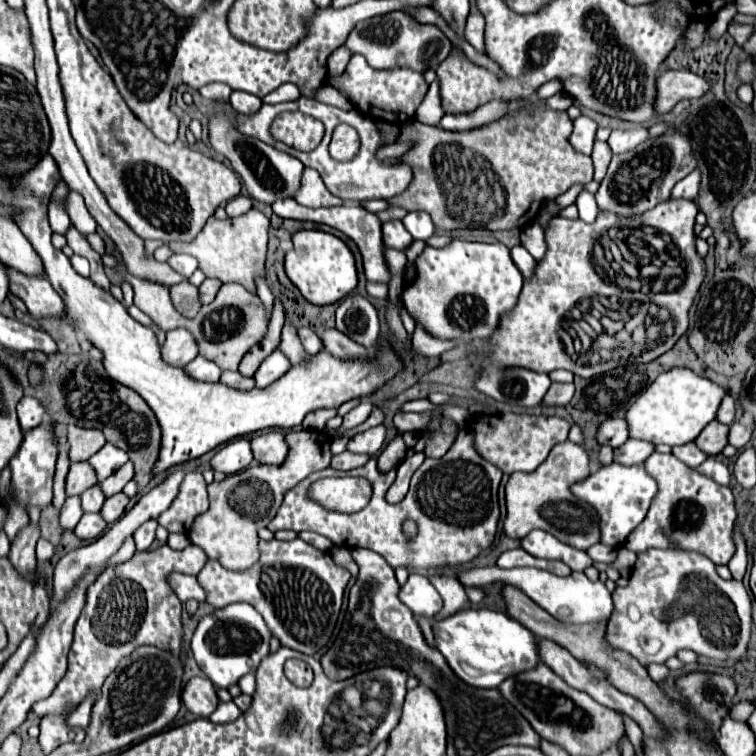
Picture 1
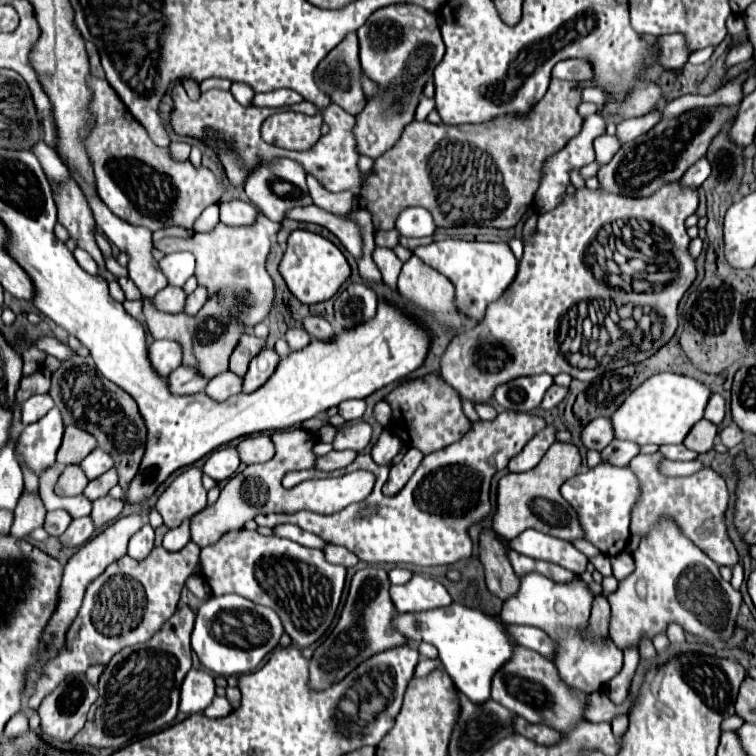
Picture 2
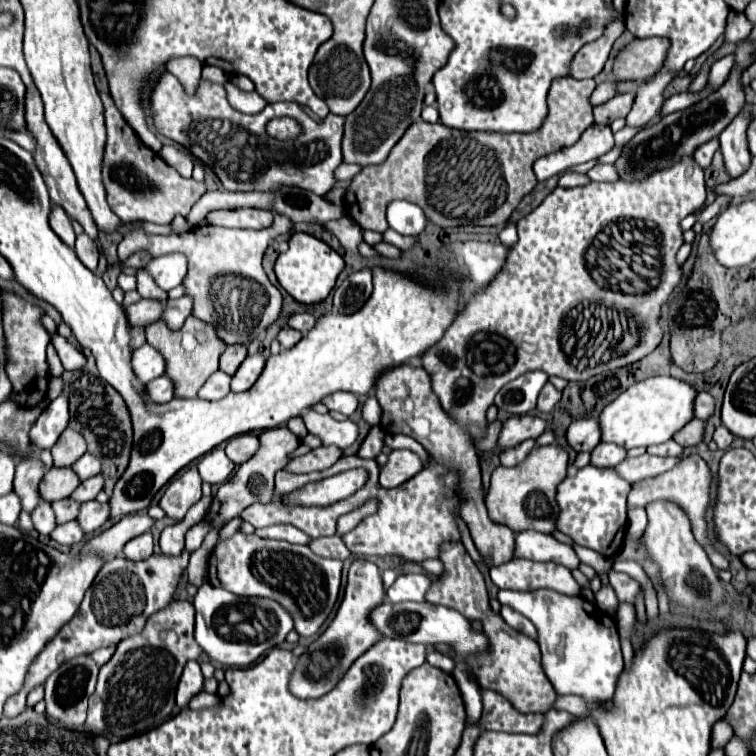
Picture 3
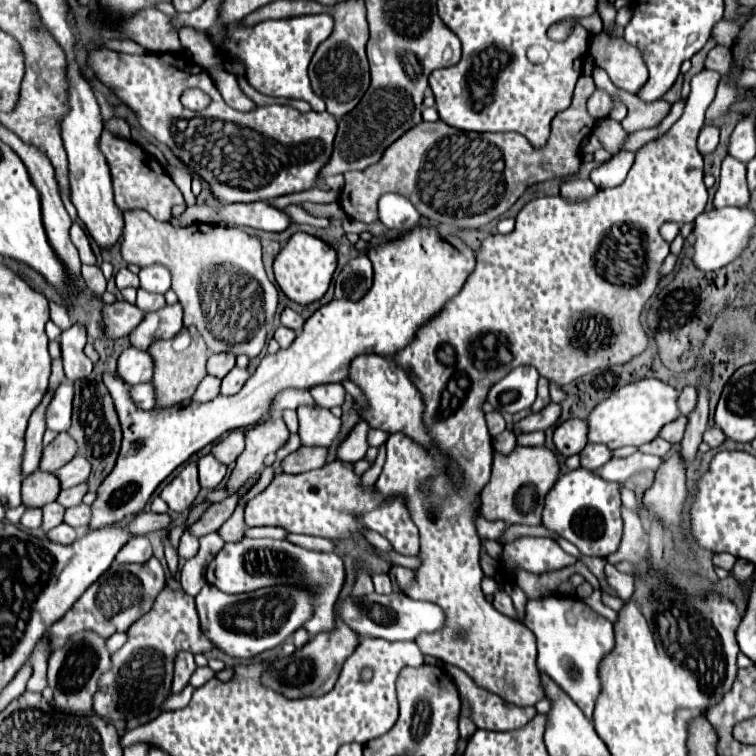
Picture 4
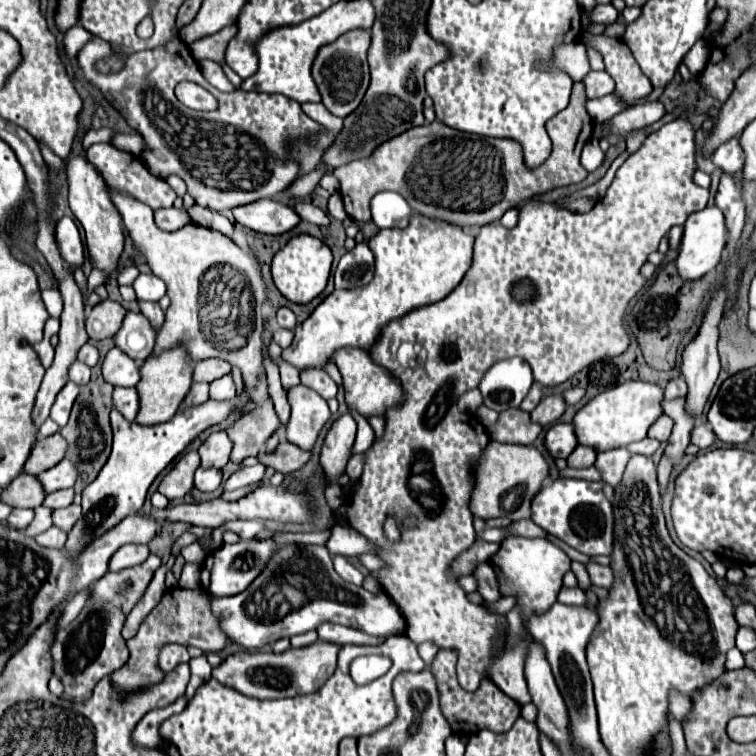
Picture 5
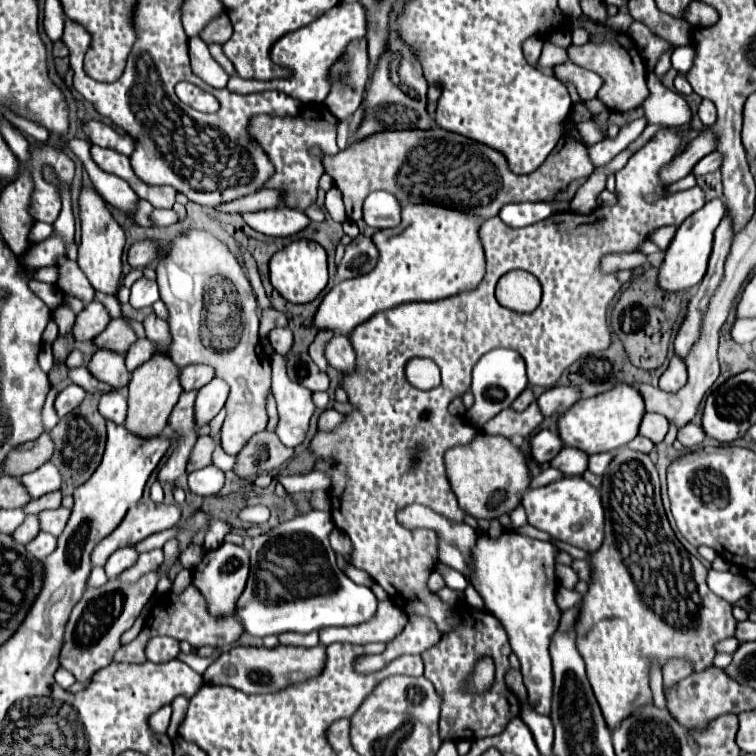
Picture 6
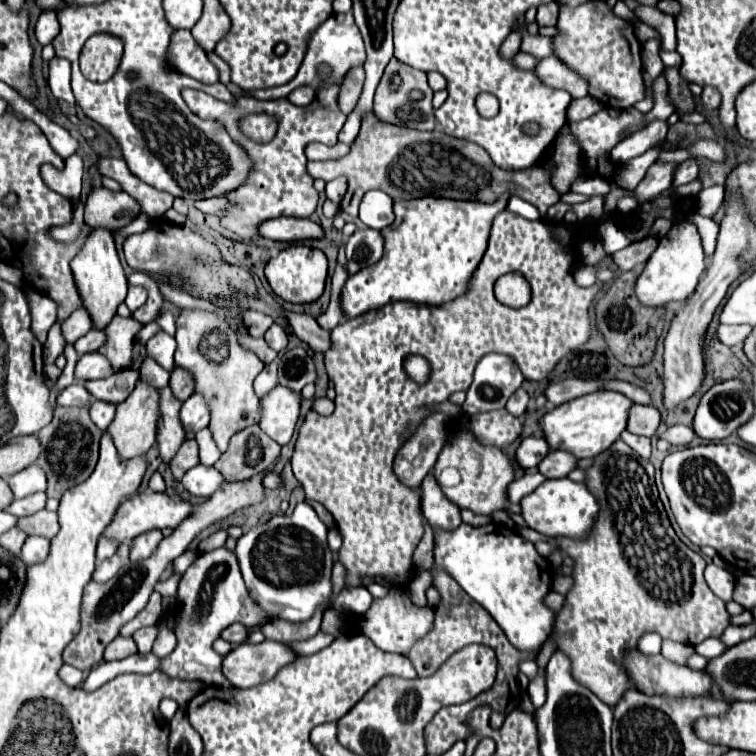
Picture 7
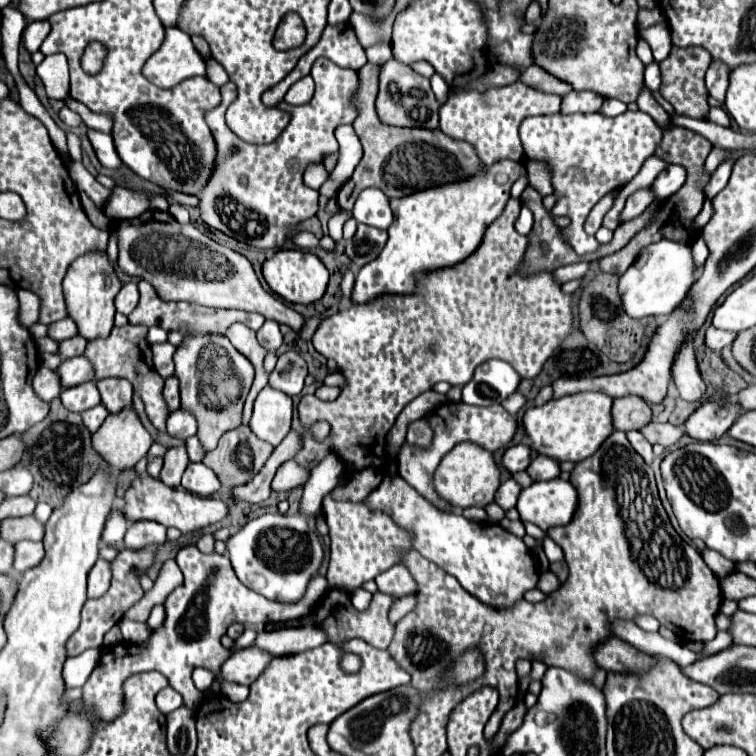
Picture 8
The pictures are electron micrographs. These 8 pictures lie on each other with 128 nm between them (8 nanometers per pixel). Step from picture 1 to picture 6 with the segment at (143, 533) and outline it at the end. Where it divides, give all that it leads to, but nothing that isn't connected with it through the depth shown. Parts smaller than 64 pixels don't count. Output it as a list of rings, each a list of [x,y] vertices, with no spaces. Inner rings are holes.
[[[130,546],[130,548],[118,548],[106,562],[106,574],[108,578],[116,578],[120,572],[124,572],[126,568],[130,568],[134,562],[138,560],[138,552]]]

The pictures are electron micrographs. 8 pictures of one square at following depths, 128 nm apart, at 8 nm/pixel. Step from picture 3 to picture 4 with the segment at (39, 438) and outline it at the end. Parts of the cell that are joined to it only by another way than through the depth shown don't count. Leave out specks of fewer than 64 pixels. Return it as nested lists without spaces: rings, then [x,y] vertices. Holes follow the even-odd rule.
[[[64,382],[56,392],[46,410],[46,428],[52,432],[64,432],[70,428],[70,412],[72,412],[72,382]]]

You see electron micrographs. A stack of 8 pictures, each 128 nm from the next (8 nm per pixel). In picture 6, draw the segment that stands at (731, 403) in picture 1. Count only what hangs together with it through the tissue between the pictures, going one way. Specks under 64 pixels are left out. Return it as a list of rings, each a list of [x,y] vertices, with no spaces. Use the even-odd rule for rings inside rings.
[[[674,356],[670,360],[668,370],[660,376],[660,388],[664,392],[678,392],[684,384],[686,384],[686,364],[678,356]]]

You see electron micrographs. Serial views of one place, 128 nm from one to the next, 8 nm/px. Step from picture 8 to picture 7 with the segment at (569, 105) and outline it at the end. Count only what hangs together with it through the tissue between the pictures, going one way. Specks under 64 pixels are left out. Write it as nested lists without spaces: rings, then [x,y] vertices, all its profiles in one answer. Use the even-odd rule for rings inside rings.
[[[592,96],[574,100],[574,102],[570,104],[570,108],[568,108],[568,120],[570,120],[570,122],[586,120],[586,118],[590,118],[592,114],[596,114],[600,108],[602,108],[602,104],[600,104],[596,98],[592,98]]]

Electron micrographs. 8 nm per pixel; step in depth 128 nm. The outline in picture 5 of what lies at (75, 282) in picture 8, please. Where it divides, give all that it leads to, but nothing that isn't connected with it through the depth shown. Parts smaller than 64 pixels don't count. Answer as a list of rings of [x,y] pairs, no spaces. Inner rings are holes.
[[[84,152],[72,154],[68,162],[68,200],[70,200],[70,210],[78,218],[78,222],[84,228],[86,234],[86,248],[88,256],[94,268],[106,270],[108,274],[116,268],[120,252],[124,248],[124,230],[122,230],[122,218],[116,206],[112,204],[108,196],[108,186],[98,174],[98,170],[86,160]]]

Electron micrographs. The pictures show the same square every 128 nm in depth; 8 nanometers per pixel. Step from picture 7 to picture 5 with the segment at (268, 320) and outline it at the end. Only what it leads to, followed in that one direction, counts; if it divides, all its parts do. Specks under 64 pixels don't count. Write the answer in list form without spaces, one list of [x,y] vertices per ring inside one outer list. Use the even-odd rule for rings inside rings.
[[[280,308],[278,310],[278,326],[280,328],[288,328],[288,330],[294,330],[296,328],[296,316],[294,316],[294,312],[290,310],[290,308]]]

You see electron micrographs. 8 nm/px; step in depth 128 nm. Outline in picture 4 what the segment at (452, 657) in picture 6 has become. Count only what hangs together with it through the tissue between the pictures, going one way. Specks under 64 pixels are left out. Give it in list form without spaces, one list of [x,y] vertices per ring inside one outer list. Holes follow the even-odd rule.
[[[446,666],[446,670],[448,670],[448,676],[454,680],[460,692],[460,698],[472,700],[472,720],[476,720],[478,728],[482,730],[518,730],[536,716],[536,708],[520,708],[516,704],[506,702],[494,692],[478,687],[460,668]]]

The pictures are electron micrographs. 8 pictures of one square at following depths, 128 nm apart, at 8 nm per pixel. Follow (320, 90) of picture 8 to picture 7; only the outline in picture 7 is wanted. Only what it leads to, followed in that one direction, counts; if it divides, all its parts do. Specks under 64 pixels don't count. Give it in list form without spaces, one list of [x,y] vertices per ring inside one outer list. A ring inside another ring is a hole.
[[[334,84],[332,88],[318,92],[316,98],[304,108],[294,106],[286,98],[268,100],[268,102],[260,102],[256,98],[238,98],[236,104],[230,106],[230,104],[224,104],[224,102],[212,98],[210,94],[206,94],[202,90],[192,90],[192,88],[182,90],[182,98],[188,104],[188,108],[202,118],[220,120],[228,128],[230,136],[240,146],[244,146],[244,150],[248,152],[248,156],[254,162],[252,178],[248,178],[248,184],[242,184],[236,192],[226,196],[230,200],[230,210],[222,216],[222,224],[226,228],[236,232],[240,238],[254,238],[254,236],[258,236],[258,224],[268,218],[278,218],[278,216],[308,218],[316,210],[318,196],[316,196],[316,188],[314,188],[314,178],[306,170],[304,148],[308,142],[322,142],[326,146],[336,144],[338,132],[342,130],[342,126],[346,122],[346,116],[338,110],[338,102],[336,102],[338,90],[340,90],[340,84]],[[260,112],[274,116],[278,122],[276,136],[264,144],[254,142],[252,138],[246,138],[246,134],[238,126],[238,122],[242,118],[246,118],[250,114],[260,114]]]

